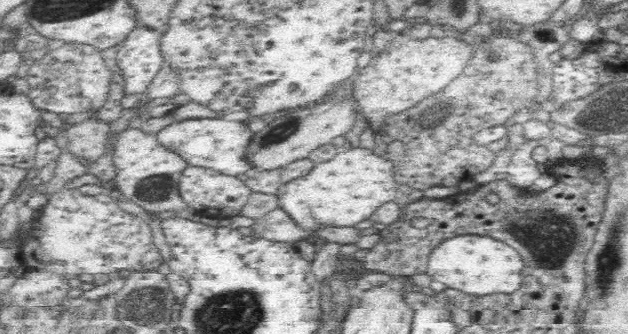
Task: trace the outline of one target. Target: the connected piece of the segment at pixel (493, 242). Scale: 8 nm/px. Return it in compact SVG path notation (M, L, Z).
M458 235L443 240L438 246L432 245L426 274L447 288L471 295L515 294L522 289L525 269L522 254L507 243L481 235Z

